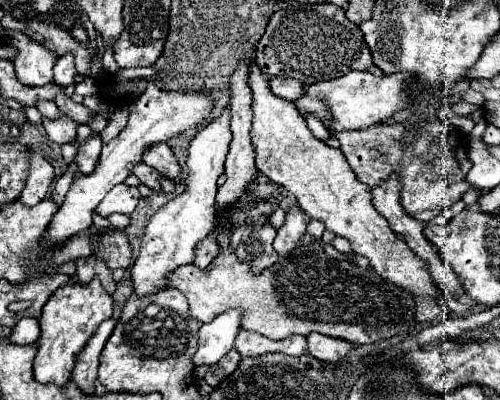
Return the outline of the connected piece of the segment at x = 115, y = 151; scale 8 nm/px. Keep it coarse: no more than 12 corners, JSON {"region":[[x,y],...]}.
{"region":[[158,90],[128,104],[128,124],[96,170],[72,182],[46,240],[92,224],[94,208],[126,180],[144,148],[200,124],[208,92]]}

